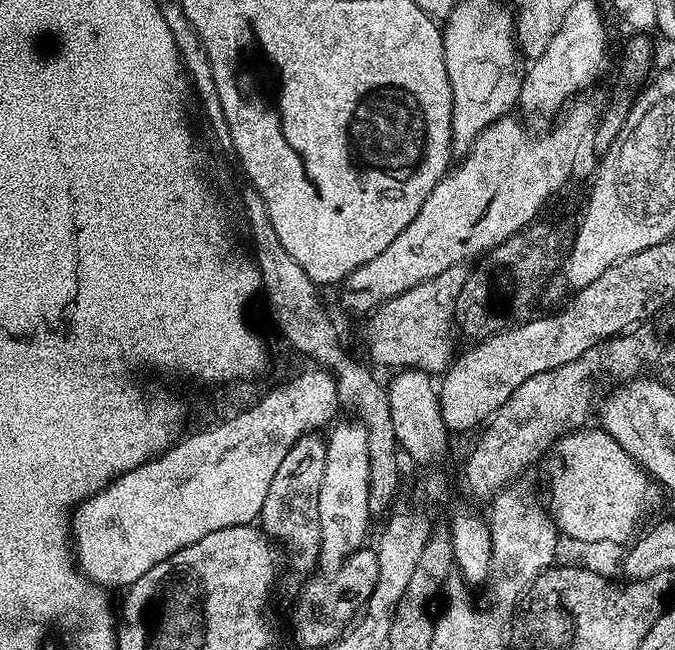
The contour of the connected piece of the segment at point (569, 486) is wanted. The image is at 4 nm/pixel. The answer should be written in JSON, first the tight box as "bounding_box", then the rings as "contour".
{"bounding_box":[547,426,650,545],"contour":[[[599,426],[590,427],[562,435],[555,445],[556,457],[552,460],[552,485],[548,488],[547,504],[552,523],[563,535],[565,532],[580,544],[627,545],[637,535],[636,527],[648,508],[650,477],[610,433],[604,432]]]}

